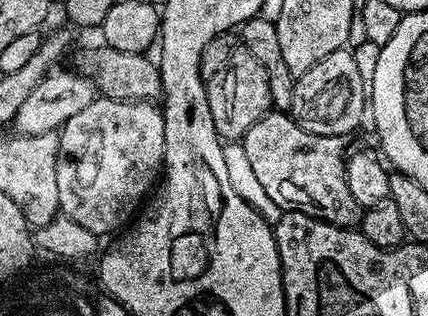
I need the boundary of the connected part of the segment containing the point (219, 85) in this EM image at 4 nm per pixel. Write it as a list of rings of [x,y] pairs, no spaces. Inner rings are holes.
[[[242,46],[237,47],[230,62],[218,74],[207,81],[210,98],[210,115],[214,118],[216,132],[225,141],[239,141],[272,108],[270,96],[270,78],[266,78],[266,70],[262,70],[262,62],[254,58]]]

